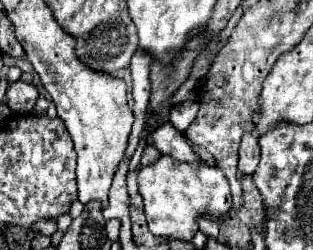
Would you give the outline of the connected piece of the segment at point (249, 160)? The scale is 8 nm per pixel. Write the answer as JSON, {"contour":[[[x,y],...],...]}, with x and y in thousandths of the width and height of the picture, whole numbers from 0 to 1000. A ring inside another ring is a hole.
{"contour":[[[812,528],[780,536],[773,576],[767,576],[767,648],[760,648],[760,688],[767,688],[767,696],[812,696],[824,648],[831,648],[824,536],[812,536]]]}

